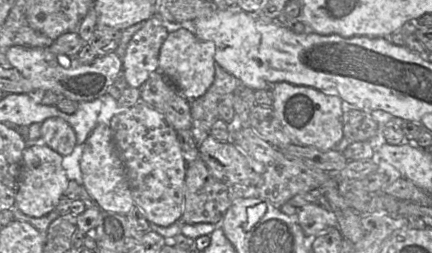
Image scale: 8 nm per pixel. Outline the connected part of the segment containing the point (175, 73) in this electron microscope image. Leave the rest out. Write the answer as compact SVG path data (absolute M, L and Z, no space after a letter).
M179 28L169 32L164 41L158 62L158 70L164 74L179 92L189 101L204 95L214 82L215 48L199 39L189 28Z

